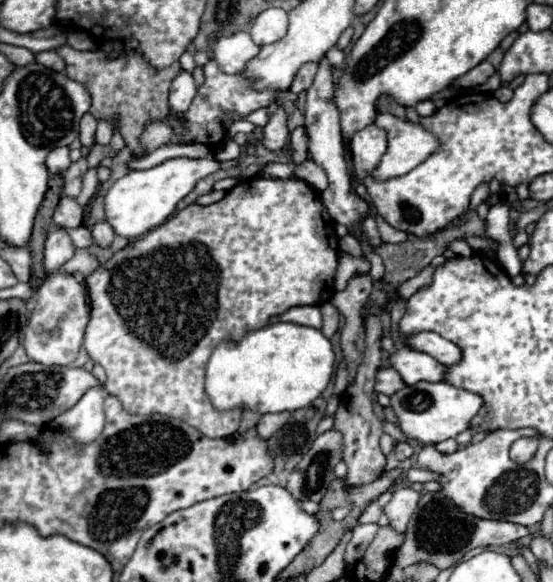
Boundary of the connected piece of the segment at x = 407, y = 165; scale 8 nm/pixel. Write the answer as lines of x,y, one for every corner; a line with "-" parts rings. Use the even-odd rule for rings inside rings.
380,113
376,117
376,125
380,129
386,131
386,137
388,137
388,149
380,161
380,165
376,169
372,169
370,177
374,181
386,181
386,179
394,179
394,177
400,177
400,175
406,175
408,171
412,171
416,165
420,165
428,155
432,155
436,149
438,149
438,141
434,135
430,135
422,125
418,123
410,123
410,121
404,121
404,119
398,119
390,113

